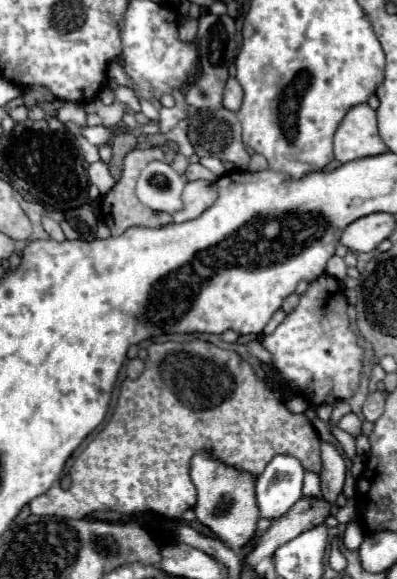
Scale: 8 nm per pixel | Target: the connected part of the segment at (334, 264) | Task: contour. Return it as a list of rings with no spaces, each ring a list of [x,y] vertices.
[[[334,255],[330,261],[328,261],[328,273],[336,279],[344,279],[346,277],[346,263],[342,257]]]

